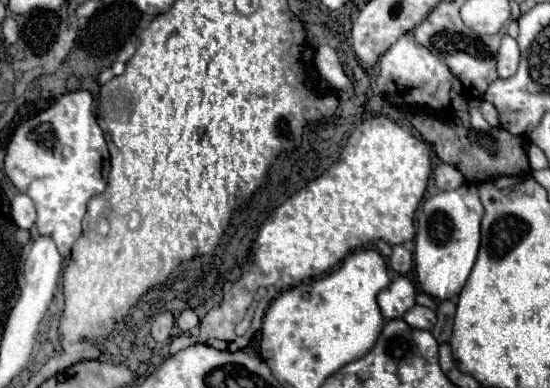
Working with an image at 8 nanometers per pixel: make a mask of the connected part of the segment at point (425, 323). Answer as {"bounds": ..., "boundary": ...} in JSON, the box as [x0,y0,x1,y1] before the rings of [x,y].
{"bounds":[404,306,436,330],"boundary":[[[414,306],[412,310],[408,310],[404,314],[404,320],[412,326],[412,328],[420,328],[420,330],[432,330],[434,322],[436,322],[436,314],[426,308],[426,306]]]}

